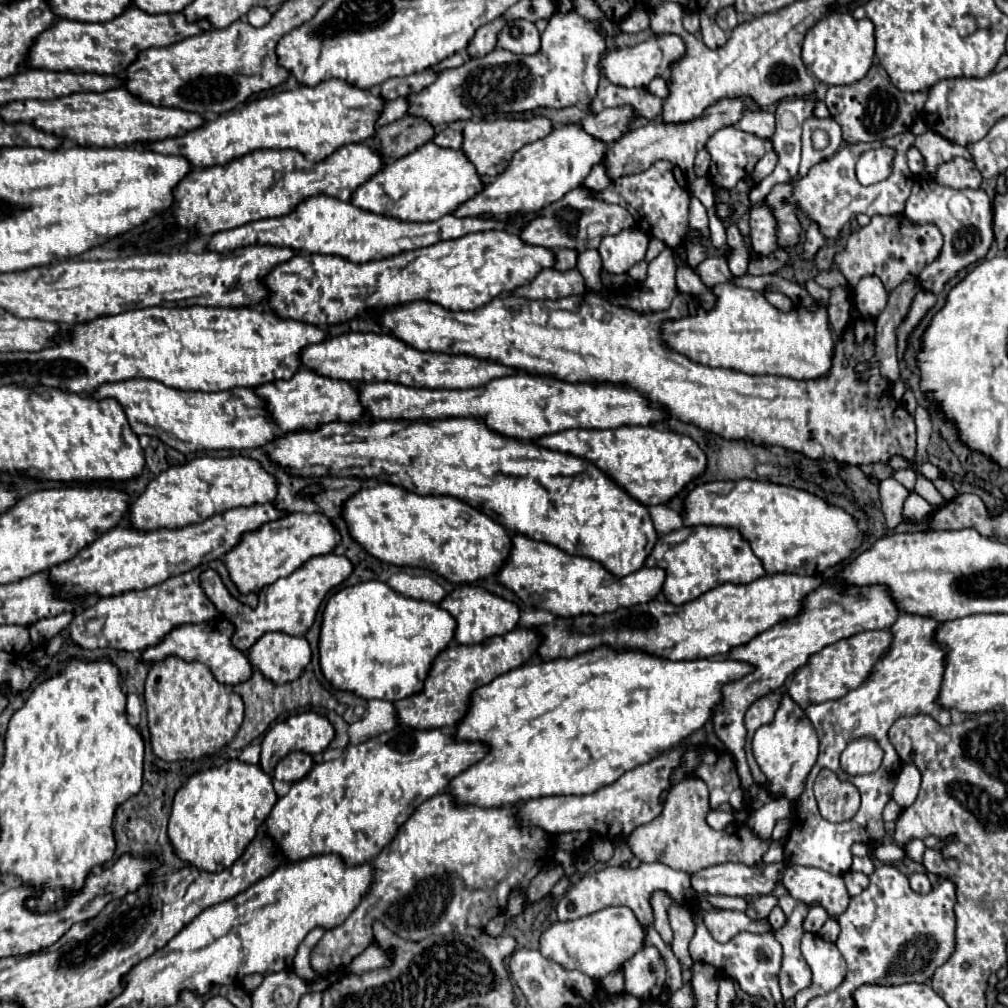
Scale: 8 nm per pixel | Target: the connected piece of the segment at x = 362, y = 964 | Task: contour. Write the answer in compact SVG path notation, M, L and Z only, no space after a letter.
M373 943L359 957L353 959L353 963L349 965L349 971L351 973L363 973L363 971L385 967L385 965L389 965L387 955L377 947L377 943Z

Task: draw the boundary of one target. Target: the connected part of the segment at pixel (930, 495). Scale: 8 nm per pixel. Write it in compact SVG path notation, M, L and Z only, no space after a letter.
M917 477L915 491L917 491L923 499L927 499L935 511L939 511L939 507L943 507L943 503L947 503L947 499L935 489L933 483L931 483L929 479L925 479L925 477Z

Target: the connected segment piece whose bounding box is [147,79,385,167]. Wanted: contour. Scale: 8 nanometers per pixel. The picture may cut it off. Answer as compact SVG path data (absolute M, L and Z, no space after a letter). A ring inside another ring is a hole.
M329 79L319 83L317 87L297 87L295 91L281 91L273 93L269 97L257 99L249 105L245 105L241 111L231 111L227 115L219 115L215 121L207 121L203 127L183 135L183 137L173 137L165 141L157 141L147 145L149 149L165 155L183 155L193 167L213 167L213 165L223 165L229 163L231 159L243 157L251 151L257 149L295 149L303 153L309 161L319 161L325 159L327 155L335 153L339 147L345 147L347 143L361 143L371 139L377 131L377 119L383 111L385 103L375 95L371 89L359 89L355 85L349 85L347 81L341 79Z

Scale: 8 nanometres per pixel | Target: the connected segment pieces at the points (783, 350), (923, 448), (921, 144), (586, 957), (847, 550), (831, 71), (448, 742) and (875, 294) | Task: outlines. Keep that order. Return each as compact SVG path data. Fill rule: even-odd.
M723 283L713 287L717 295L717 305L713 311L697 309L695 317L685 317L679 321L663 323L663 339L677 353L687 355L691 361L707 365L707 367L727 367L749 375L783 375L791 379L819 379L831 371L833 359L833 339L829 315L823 305L817 311L809 311L803 305L793 307L791 311L779 311L769 305L767 299L759 291L751 291L733 283Z
M917 405L915 411L915 425L917 425L917 463L923 463L923 455L927 455L927 445L929 445L929 437L931 437L931 411L929 407Z
M927 131L925 135L917 135L915 137L915 143L913 143L921 155L925 157L925 169L921 174L922 177L935 177L935 169L937 165L961 155L961 157L967 157L967 159L973 159L971 153L961 147L961 145L955 145L951 143L949 139L943 139L939 133L935 131Z
M607 907L575 921L553 923L541 935L539 951L565 969L577 969L595 979L595 983L601 983L603 977L617 971L627 959L631 959L637 951L645 947L645 937L647 929L639 923L639 919L635 919L635 913L631 909Z
M755 479L697 485L685 501L685 525L693 527L699 523L739 529L761 559L767 575L821 575L851 557L863 543L857 519L845 509L803 489Z
M829 13L819 19L805 35L803 63L807 69L827 85L851 85L863 79L875 57L875 27L869 19L853 19L849 13Z
M397 725L389 733L381 733L357 745L347 745L341 757L331 763L325 761L313 765L301 781L291 785L285 797L279 797L269 815L267 831L287 861L335 853L343 857L347 865L369 863L383 847L387 847L387 843L391 843L391 839L395 839L395 831L399 831L399 827L425 799L445 791L455 775L479 763L487 751L489 745L483 741L457 741L455 733L443 733L441 729L413 729L407 725Z
M863 277L853 289L853 303L863 317L873 315L867 319L877 319L875 315L879 315L887 305L887 291L877 277Z

